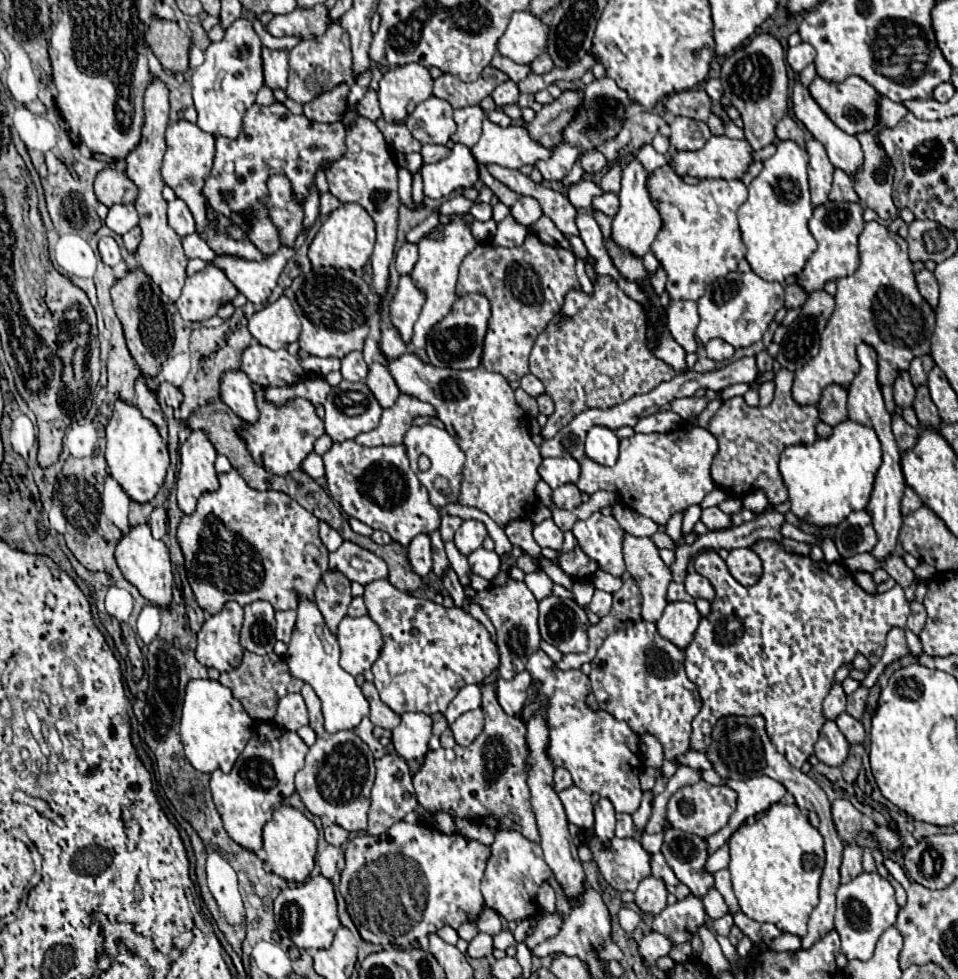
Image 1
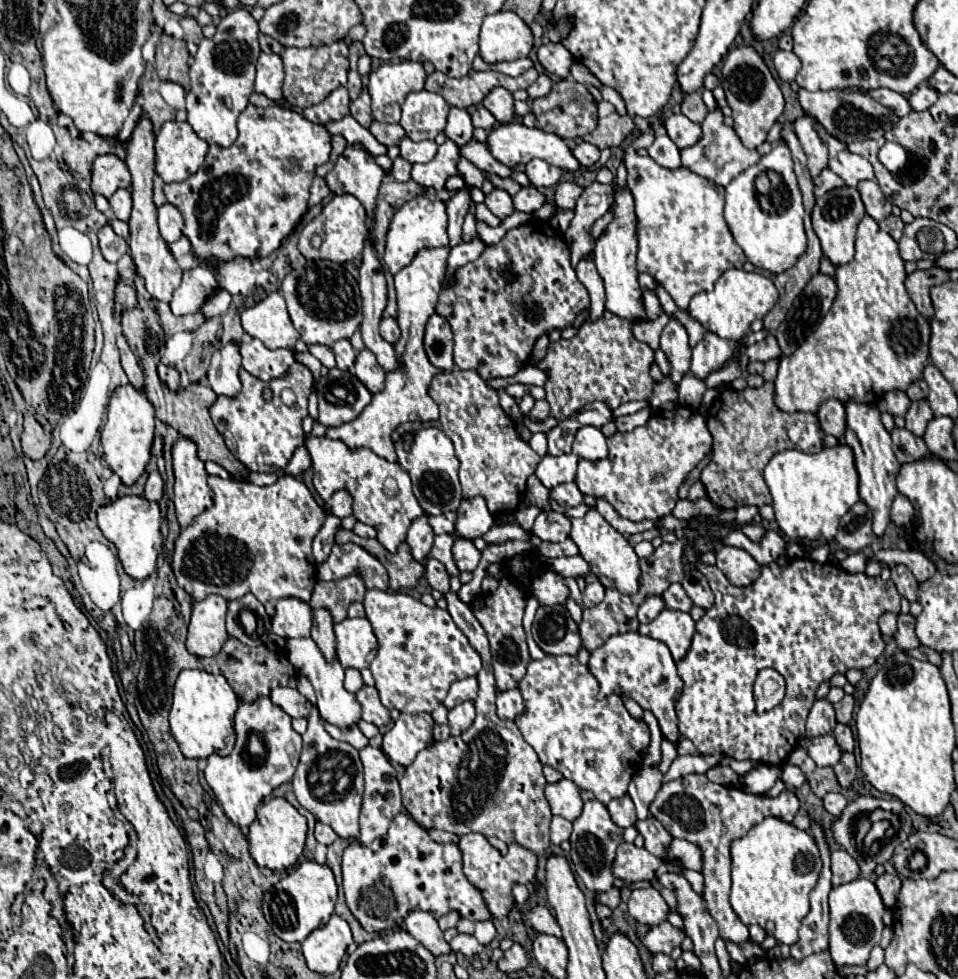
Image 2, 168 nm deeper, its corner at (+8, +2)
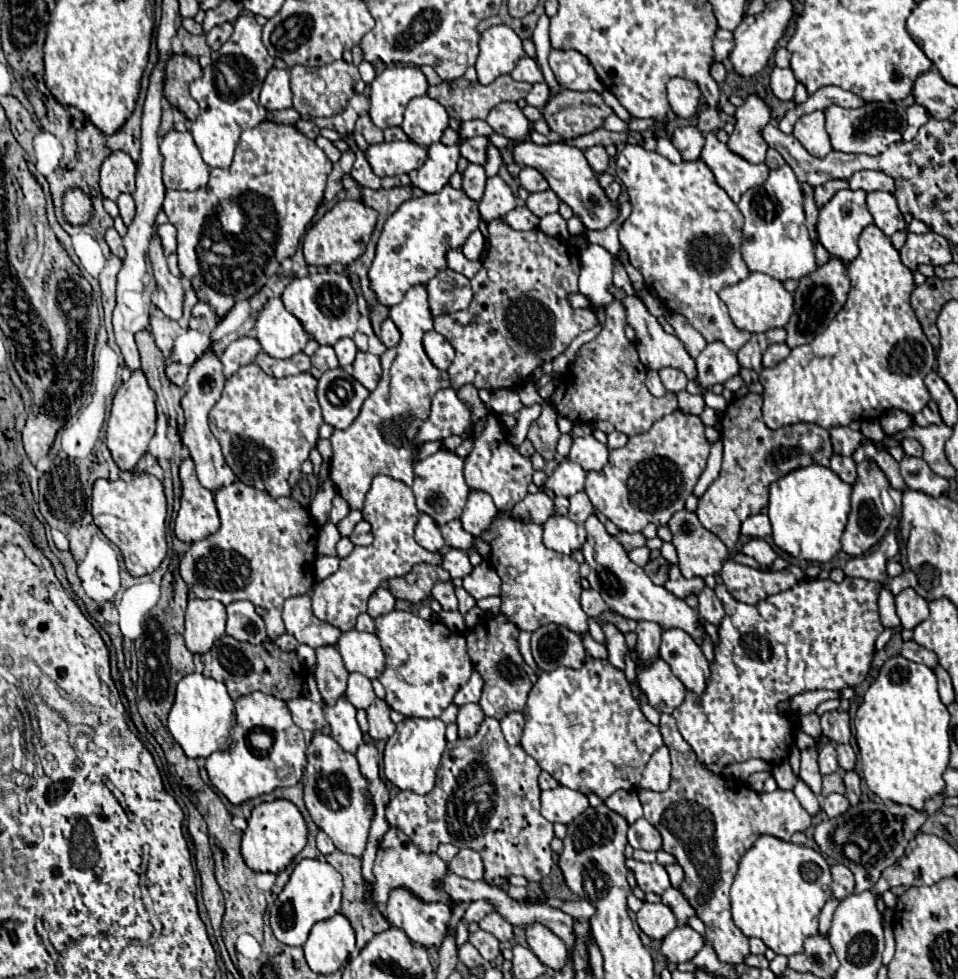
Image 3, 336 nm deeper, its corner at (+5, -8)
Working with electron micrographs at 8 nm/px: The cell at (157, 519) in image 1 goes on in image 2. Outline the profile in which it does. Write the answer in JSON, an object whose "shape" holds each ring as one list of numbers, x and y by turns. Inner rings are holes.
{"shape":[[152,469,148,475,148,481,146,481,144,495,148,497,148,501,158,501,162,497,162,489,164,489,164,481,160,477,160,471]]}

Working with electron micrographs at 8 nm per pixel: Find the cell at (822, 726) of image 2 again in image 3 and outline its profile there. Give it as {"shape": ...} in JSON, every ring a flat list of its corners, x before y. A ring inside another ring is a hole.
{"shape":[[819,735,815,739,817,739,817,745,807,747,807,749,801,751,801,773,799,775,811,787,811,791,815,795,819,795,819,791,821,791,821,773,819,773,819,765,817,765,817,755,819,755,823,745,831,743,831,739,827,739,825,735]]}

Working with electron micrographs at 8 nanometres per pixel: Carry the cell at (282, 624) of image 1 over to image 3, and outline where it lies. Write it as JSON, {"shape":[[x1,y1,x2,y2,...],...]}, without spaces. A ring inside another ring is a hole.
{"shape":[[299,595,285,601,283,623,287,635,295,637,299,643,305,643,313,649,321,645,335,645,341,637,341,631,337,627,327,625,313,615,309,595]]}

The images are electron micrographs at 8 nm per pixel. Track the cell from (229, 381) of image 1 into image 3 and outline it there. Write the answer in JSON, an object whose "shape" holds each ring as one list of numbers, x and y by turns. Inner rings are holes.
{"shape":[[241,337,233,341,219,357,223,363,225,379,229,379,241,367,241,363,251,363,259,351,261,351,261,345,253,337]]}

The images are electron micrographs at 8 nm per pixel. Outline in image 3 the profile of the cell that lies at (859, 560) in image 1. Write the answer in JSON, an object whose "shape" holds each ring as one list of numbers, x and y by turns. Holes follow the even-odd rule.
{"shape":[[905,587,899,595,895,595,895,605,897,605,897,615,901,619,903,629,913,629,929,615,927,601,919,597,917,591,913,591,911,587]]}

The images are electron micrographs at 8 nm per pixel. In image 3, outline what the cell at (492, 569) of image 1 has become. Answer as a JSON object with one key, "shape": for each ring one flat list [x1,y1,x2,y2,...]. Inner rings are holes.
{"shape":[[451,549,445,555,441,567,451,573,451,579,463,579,463,577,467,577,473,571,469,555,465,551,455,551,455,549]]}

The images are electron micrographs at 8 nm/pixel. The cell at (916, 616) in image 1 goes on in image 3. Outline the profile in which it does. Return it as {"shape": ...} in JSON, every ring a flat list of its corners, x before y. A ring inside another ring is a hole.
{"shape":[[905,641,903,649,901,649,901,655,905,659,913,661,913,663,923,663,923,665,927,665,931,669,935,669,935,665,937,665,937,655,933,651,929,651,929,649,917,645,915,641]]}

